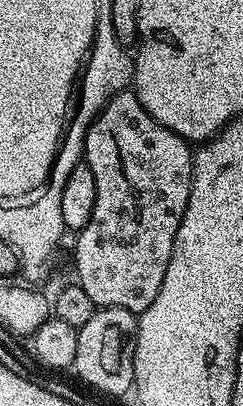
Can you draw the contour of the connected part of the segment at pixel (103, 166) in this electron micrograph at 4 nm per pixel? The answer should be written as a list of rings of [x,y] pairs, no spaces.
[[[124,90],[121,94],[116,94],[102,109],[100,115],[90,124],[86,132],[84,141],[84,156],[82,161],[88,165],[90,172],[94,172],[94,188],[96,189],[96,199],[94,200],[94,212],[86,224],[75,235],[76,238],[76,278],[75,281],[83,288],[86,295],[96,308],[113,306],[114,308],[126,308],[131,314],[137,316],[144,313],[150,304],[154,304],[154,296],[158,296],[158,288],[162,288],[162,280],[166,280],[166,268],[170,264],[170,252],[174,248],[174,240],[178,232],[178,224],[182,224],[182,216],[186,212],[186,204],[190,200],[190,184],[192,183],[192,159],[194,157],[193,147],[182,136],[170,132],[138,100],[138,96],[131,90]]]

